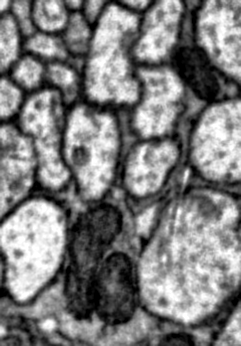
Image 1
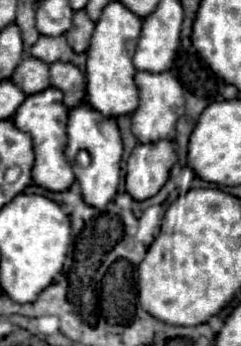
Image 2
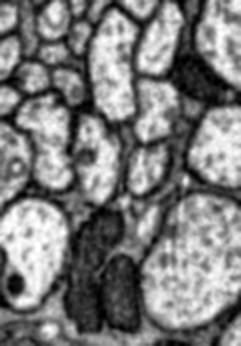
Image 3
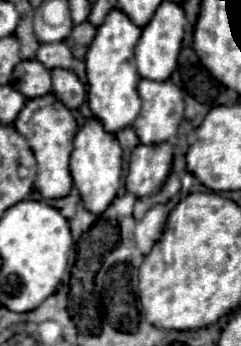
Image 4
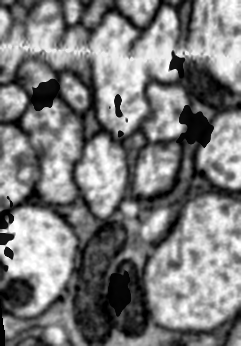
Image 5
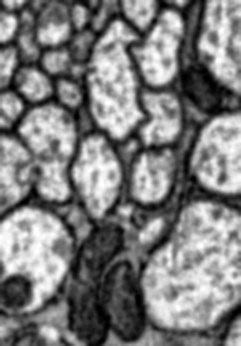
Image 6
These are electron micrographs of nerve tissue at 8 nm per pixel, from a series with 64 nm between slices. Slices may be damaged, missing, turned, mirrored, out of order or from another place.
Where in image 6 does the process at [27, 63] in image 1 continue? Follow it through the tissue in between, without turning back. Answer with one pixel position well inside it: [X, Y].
[31, 82]

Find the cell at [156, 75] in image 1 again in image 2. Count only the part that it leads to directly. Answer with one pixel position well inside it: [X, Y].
[162, 98]

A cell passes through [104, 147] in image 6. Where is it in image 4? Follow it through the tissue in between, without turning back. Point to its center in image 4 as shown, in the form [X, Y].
[96, 165]

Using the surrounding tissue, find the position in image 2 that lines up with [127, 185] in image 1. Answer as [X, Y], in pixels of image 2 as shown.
[129, 188]

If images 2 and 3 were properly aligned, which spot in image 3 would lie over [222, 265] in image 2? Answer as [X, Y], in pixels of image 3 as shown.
[222, 268]

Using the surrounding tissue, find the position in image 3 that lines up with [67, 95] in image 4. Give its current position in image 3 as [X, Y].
[69, 95]

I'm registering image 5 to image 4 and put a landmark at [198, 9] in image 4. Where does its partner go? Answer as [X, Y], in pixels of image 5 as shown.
[189, 11]

